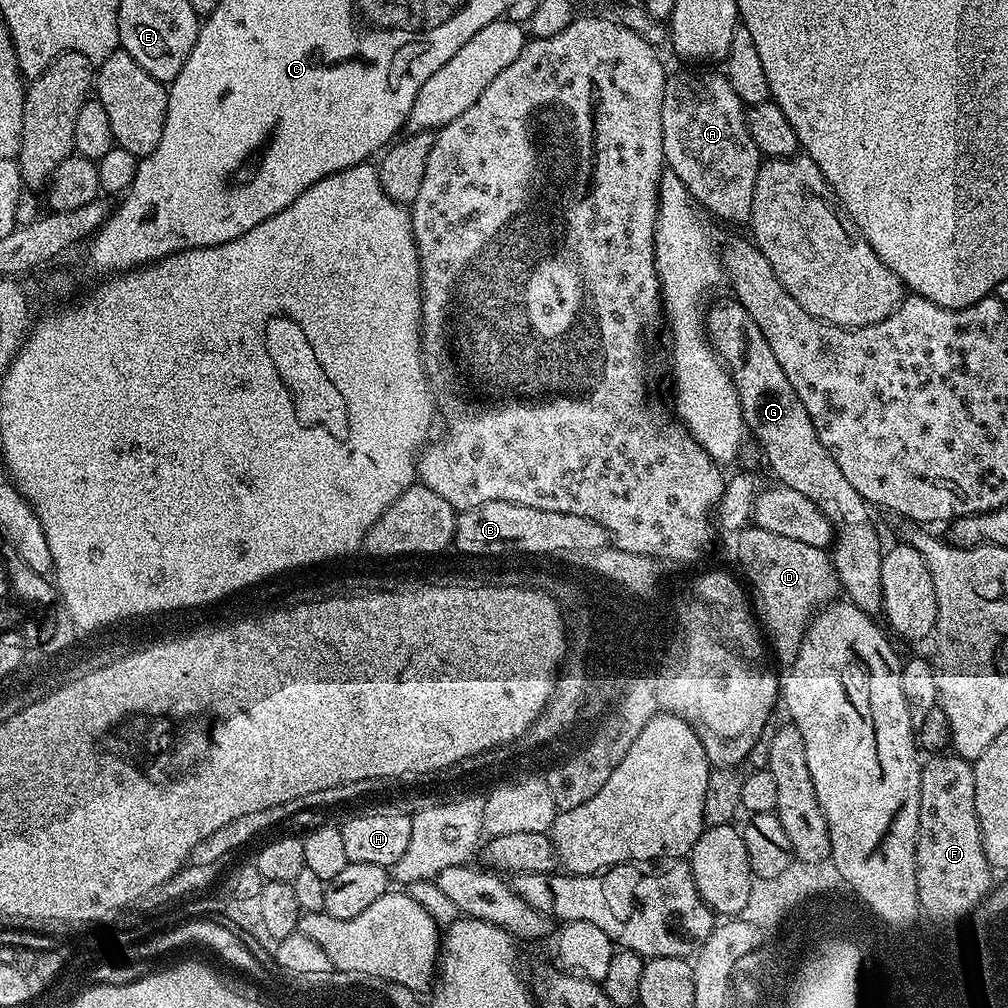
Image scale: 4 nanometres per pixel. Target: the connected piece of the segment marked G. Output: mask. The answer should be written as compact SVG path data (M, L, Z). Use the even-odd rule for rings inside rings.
M727 299L714 305L709 312L707 309L703 317L704 335L734 382L740 406L744 409L747 431L760 443L769 470L780 479L777 481L783 487L798 490L798 494L810 498L810 502L814 502L814 506L818 506L818 510L822 510L832 523L834 543L830 555L843 595L862 611L879 613L884 607L884 552L880 548L880 536L868 517L870 505L858 490L854 490L854 486L850 486L838 462L830 458L830 450L822 446L814 422L810 422L810 414L806 414L806 406L802 406L802 398L794 394L794 386L790 386L790 378L786 378L782 366L778 366L778 358L774 358L770 342L766 342L762 330L758 330L758 322L746 314L737 300Z

